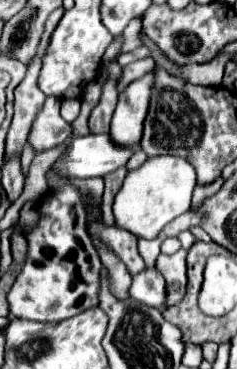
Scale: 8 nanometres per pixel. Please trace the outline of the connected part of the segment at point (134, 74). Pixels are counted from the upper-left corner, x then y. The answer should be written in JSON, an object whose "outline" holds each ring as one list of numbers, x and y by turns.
{"outline":[[152,58,136,60,136,62,128,64,128,66,124,66,124,68,122,68,122,74,120,74,118,82,116,82,118,94,122,94,122,92,130,86,130,82,134,82,134,80,142,78,146,72,152,72,152,70,154,70,154,60,152,60]]}

